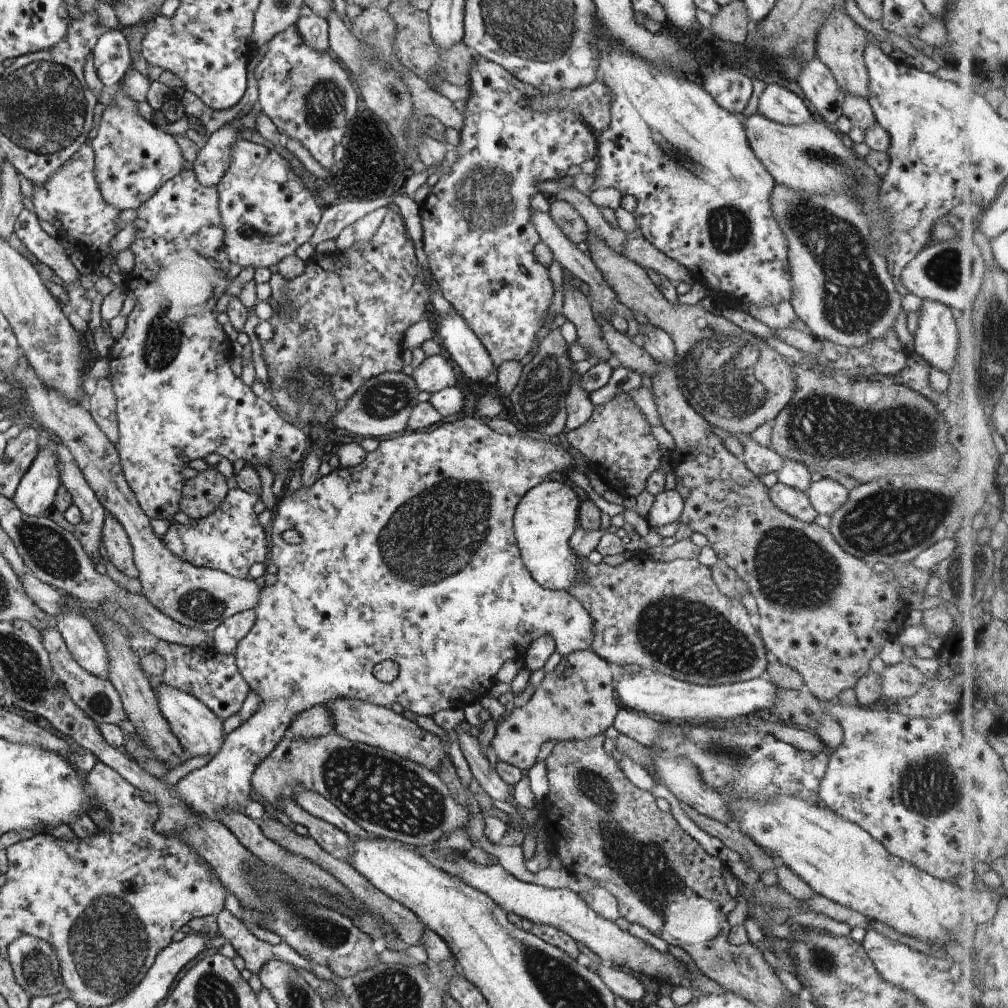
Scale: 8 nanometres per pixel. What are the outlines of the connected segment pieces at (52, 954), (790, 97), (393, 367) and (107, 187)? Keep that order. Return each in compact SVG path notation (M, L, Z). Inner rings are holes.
M21 935L9 944L7 958L16 982L30 997L55 995L65 988L58 956L48 941Z
M772 83L762 92L757 110L783 125L801 125L814 120L804 103L794 92Z
M388 205L390 209L372 240L361 245L354 243L338 256L315 254L306 263L303 274L295 279L284 282L285 278L275 273L269 280L273 291L268 301L273 315L268 321L273 326L273 336L262 342L262 357L267 364L269 387L278 412L286 412L294 418L294 426L300 429L330 422L330 410L346 408L348 399L370 378L400 372L404 366L401 357L404 334L410 326L424 320L431 290L401 214Z
M121 84L113 98L112 106L99 112L97 131L91 147L95 152L95 176L109 205L122 211L138 208L167 180L181 170L185 158L174 136L155 127L138 114L137 103L122 93Z

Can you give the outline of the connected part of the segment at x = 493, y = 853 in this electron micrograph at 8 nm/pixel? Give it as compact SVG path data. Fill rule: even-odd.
M480 834L480 838L476 838L476 846L480 846L484 852L488 853L491 858L517 879L527 883L533 882L533 874L527 871L525 867L525 860L522 857L522 847L520 845L493 845L488 840L488 837L484 838L484 834Z

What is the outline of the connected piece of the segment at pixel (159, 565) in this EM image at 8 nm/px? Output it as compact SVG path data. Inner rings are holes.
M22 350L20 354L22 355L15 364L11 381L22 382L19 396L27 404L29 419L33 419L41 429L54 434L58 443L65 446L102 506L127 529L129 541L133 546L133 559L139 570L143 596L161 613L186 627L194 627L204 632L214 630L236 613L255 609L262 588L253 579L241 579L218 569L194 566L172 554L164 546L163 540L153 531L149 516L140 508L134 491L129 487L123 473L122 461L119 459L119 451L107 433L96 424L89 410L80 403L67 399L60 391L45 385Z

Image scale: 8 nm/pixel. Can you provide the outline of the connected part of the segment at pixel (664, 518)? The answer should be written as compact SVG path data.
M664 489L655 496L655 501L646 520L650 527L659 527L679 520L684 510L684 501L676 489Z

